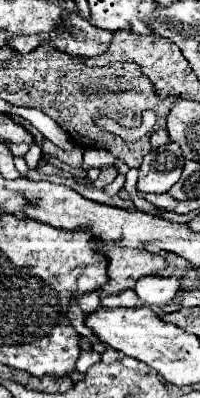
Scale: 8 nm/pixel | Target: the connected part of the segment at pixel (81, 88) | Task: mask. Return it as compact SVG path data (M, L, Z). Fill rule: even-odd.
M37 48L37 60L41 62L41 74L45 74L45 62L47 62L47 84L43 80L37 82L29 82L31 84L31 96L37 98L41 94L47 94L47 100L31 100L31 108L37 108L45 114L49 114L65 132L69 132L69 136L73 138L75 144L79 146L87 146L87 148L105 148L109 150L115 158L121 158L129 168L139 168L141 162L143 162L143 156L149 152L147 150L147 142L149 138L145 140L139 140L135 144L125 144L119 136L111 134L111 132L105 132L103 128L99 128L95 124L95 118L97 116L105 116L105 118L111 118L115 120L117 124L125 126L125 128L131 128L131 126L139 126L141 122L141 112L143 110L153 110L157 114L157 124L155 124L155 130L159 128L165 128L165 122L167 122L167 112L171 110L173 102L177 102L175 96L167 96L167 98L159 98L159 94L155 94L155 86L151 86L151 80L139 70L139 66L135 66L133 62L115 62L111 66L87 66L85 64L85 58L81 56L71 56L71 54L63 54L63 72L57 70L57 64L61 62L63 52L55 50L55 48Z

